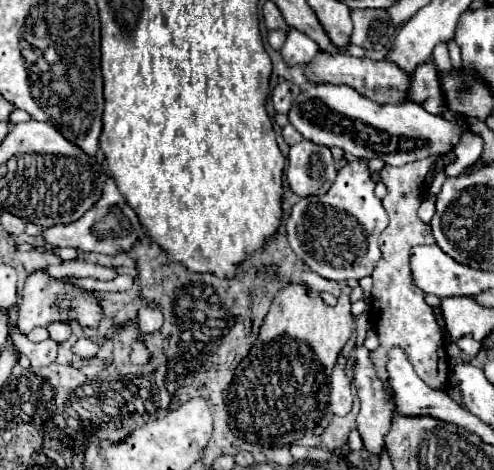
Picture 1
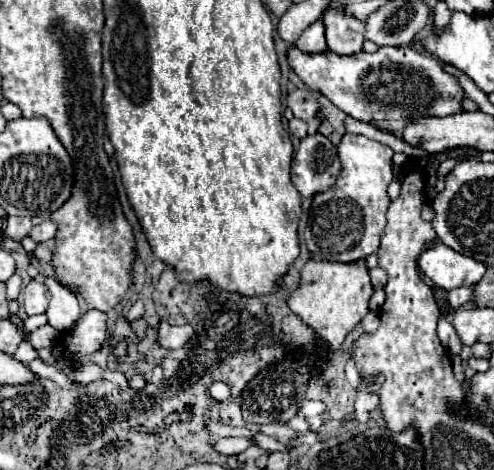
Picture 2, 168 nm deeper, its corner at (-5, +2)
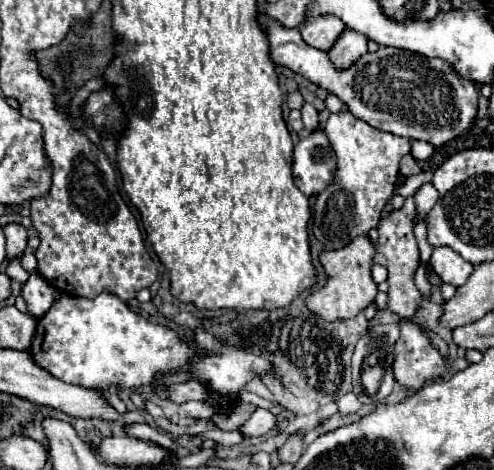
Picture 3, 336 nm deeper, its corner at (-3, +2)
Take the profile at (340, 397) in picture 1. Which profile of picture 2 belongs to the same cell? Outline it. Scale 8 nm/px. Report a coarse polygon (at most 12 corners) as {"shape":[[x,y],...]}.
{"shape":[[305,401],[301,405],[303,417],[315,417],[327,411],[319,401]]}

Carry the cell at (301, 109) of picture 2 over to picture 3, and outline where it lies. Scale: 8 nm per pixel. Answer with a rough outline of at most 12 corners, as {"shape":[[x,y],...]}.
{"shape":[[305,103],[303,113],[305,129],[319,129],[319,113],[311,103]]}

